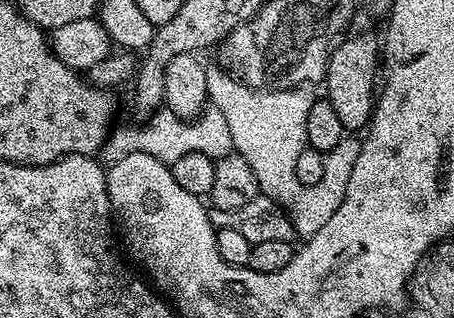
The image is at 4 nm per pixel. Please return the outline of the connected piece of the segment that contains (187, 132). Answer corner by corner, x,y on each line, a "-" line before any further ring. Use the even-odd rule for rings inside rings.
213,106
207,107
201,116
196,116
192,120
181,120
175,112
159,110
150,117
148,122
139,123
137,126
139,128
115,127
106,142
105,155
108,154
110,158
117,158
139,152
140,154
152,154
152,158
161,160
164,164
172,165
176,162
176,158
184,158
184,154
199,152
200,154
221,158
231,155
234,147
232,134
228,134
228,122
224,122
224,114
220,114
220,110
216,110

